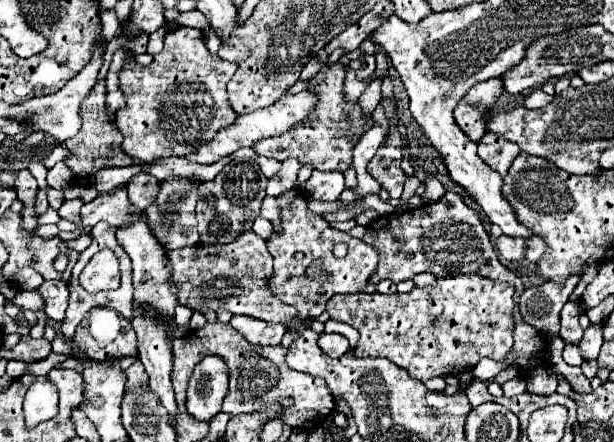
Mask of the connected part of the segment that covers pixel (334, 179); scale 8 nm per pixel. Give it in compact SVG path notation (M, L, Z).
M312 171L310 179L302 185L302 191L318 201L334 201L344 191L344 175L340 171Z

